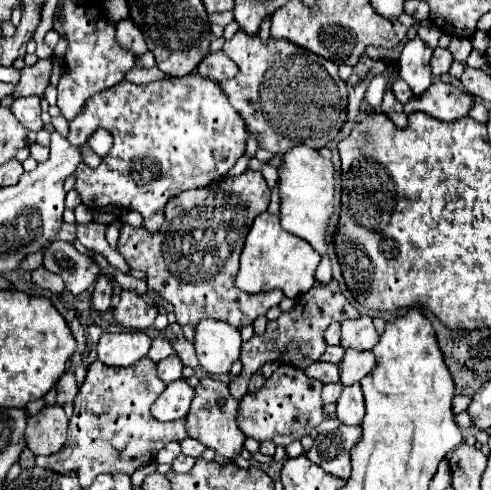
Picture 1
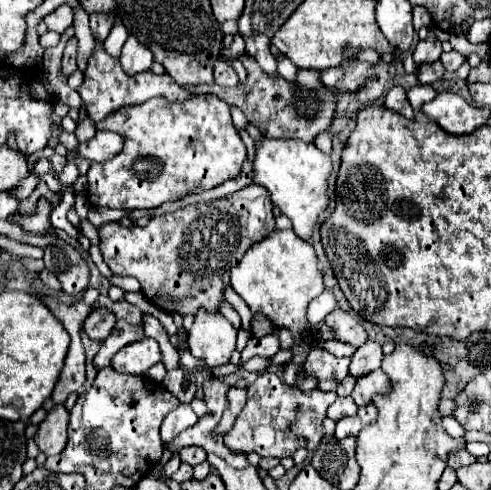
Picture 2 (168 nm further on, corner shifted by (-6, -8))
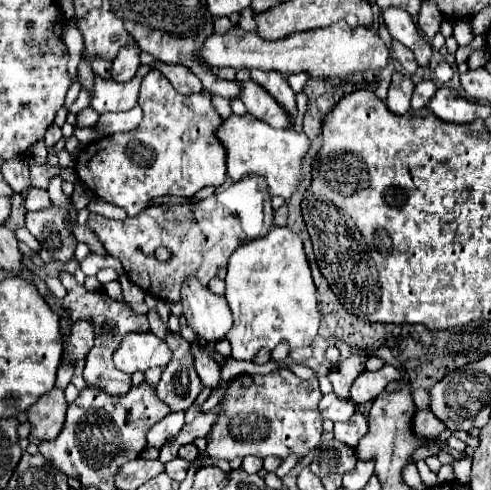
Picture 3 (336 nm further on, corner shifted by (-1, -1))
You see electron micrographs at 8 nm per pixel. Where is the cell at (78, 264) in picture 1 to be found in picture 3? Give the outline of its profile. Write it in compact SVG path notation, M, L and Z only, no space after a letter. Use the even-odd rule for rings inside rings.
M52 207L48 211L26 215L26 229L40 241L40 245L52 255L52 259L60 263L68 263L74 257L76 249L76 239L72 237L64 215L76 215L76 209L66 211Z

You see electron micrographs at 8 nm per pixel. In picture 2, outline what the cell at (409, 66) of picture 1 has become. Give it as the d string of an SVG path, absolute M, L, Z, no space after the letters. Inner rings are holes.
M429 30L429 36L425 40L419 40L419 44L413 52L413 60L415 60L415 64L423 64L423 62L431 64L431 62L439 60L439 56L441 56L441 42L435 38L433 30Z

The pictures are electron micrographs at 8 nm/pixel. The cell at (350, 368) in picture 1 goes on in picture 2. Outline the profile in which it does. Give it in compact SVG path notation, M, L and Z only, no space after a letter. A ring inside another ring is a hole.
M383 370L371 372L367 376L361 376L353 388L353 400L357 406L367 406L373 402L375 394L387 394L391 392L391 382Z

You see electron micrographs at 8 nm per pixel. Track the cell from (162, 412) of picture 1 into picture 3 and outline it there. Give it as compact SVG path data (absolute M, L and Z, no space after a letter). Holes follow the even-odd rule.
M168 413L162 421L158 421L148 431L148 437L146 437L148 445L160 449L166 441L174 439L182 427L184 427L184 413Z

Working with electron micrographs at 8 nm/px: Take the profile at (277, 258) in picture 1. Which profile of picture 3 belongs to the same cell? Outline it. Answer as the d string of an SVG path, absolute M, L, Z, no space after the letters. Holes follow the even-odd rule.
M274 227L268 237L248 241L238 247L228 261L226 275L226 301L234 315L234 325L226 333L226 339L232 343L232 357L250 361L260 347L274 349L280 341L288 341L292 349L310 345L316 337L320 325L320 309L316 299L316 285L308 267L308 259L304 253L304 243L298 233L288 227Z

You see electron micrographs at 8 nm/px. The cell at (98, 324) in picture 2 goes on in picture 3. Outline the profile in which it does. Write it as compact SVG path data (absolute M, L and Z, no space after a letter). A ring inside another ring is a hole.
M78 321L72 327L72 335L68 341L68 347L64 351L66 359L80 359L86 357L86 353L90 351L90 347L94 345L94 325L90 325L90 321Z

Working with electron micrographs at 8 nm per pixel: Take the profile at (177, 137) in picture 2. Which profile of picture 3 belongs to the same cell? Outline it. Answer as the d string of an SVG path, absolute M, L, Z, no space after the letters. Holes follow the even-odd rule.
M150 71L148 77L142 81L138 105L142 107L144 117L134 131L116 133L116 135L92 141L78 153L76 173L88 191L92 191L100 199L116 207L122 207L132 217L142 213L148 207L148 201L152 197L162 197L162 195L190 197L206 185L218 187L224 183L226 147L222 145L222 141L218 141L218 125L222 125L222 117L214 109L210 93L202 91L198 95L180 95L170 85L170 81L166 81L162 73Z

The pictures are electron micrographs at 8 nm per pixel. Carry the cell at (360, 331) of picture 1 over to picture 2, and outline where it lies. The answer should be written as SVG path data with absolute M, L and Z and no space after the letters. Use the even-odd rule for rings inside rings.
M365 342L363 346L357 348L357 352L351 358L351 366L349 366L349 374L353 378L361 378L367 372L373 372L377 368L381 368L381 360L383 360L383 352L381 352L381 344L379 342Z

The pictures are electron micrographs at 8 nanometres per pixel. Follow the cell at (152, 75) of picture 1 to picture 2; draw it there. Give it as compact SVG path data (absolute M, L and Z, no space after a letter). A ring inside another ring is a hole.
M249 56L241 58L243 66L247 68L247 84L235 86L235 88L223 88L223 86L195 86L187 88L193 94L215 94L227 104L239 106L247 120L255 124L263 136L267 138L299 138L303 142L313 142L313 138L319 132L325 132L333 120L335 112L335 96L331 96L331 88L323 86L319 80L319 72L315 70L299 70L297 74L297 86L289 84L281 76L263 76L263 70L255 60Z

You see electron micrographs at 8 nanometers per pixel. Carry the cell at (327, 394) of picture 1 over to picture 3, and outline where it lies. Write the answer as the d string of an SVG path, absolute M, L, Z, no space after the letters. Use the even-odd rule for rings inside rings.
M328 393L320 401L320 413L330 421L348 421L356 413L356 405L350 399L342 401L336 393Z

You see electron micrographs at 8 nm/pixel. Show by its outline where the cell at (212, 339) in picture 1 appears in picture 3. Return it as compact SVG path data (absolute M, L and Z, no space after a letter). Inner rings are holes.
M188 277L182 287L182 305L188 327L200 341L222 341L232 325L232 313L224 297L218 297L202 287L194 277Z

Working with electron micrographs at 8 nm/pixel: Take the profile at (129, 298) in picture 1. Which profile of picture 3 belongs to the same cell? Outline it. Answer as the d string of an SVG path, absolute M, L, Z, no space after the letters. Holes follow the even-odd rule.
M62 273L60 275L62 285L66 287L66 297L64 299L56 299L56 297L48 297L48 305L60 313L62 307L66 307L70 311L72 323L80 321L80 319L88 319L94 323L94 331L96 331L96 343L90 349L90 353L86 355L86 367L84 367L84 379L88 385L96 385L102 387L106 393L110 395L124 395L130 389L130 377L126 377L126 373L122 373L120 369L116 369L114 361L112 361L112 353L114 349L120 345L122 337L126 333L142 333L148 331L148 319L144 315L134 315L132 311L128 311L126 307L122 307L118 301L112 301L106 293L98 293L96 291L86 291L82 285L76 283L76 279L70 273Z

